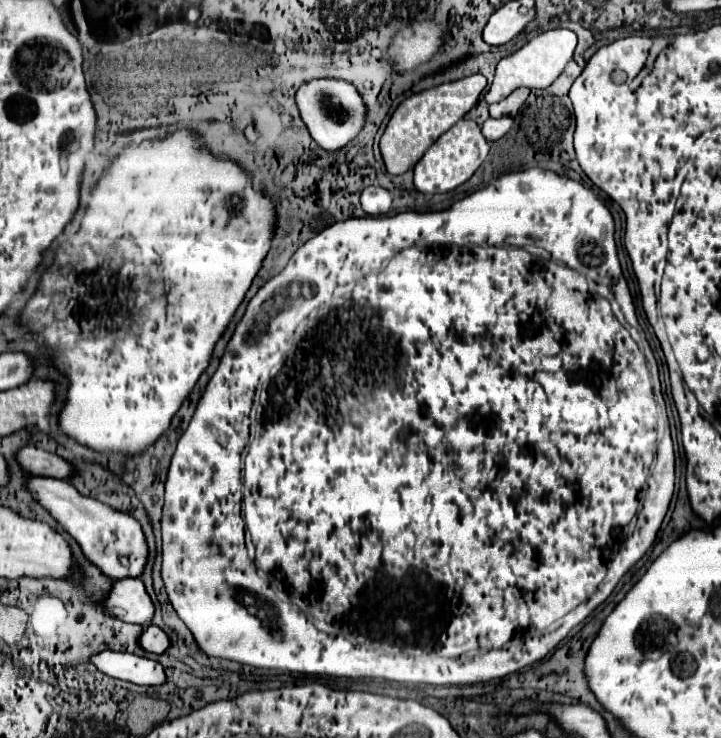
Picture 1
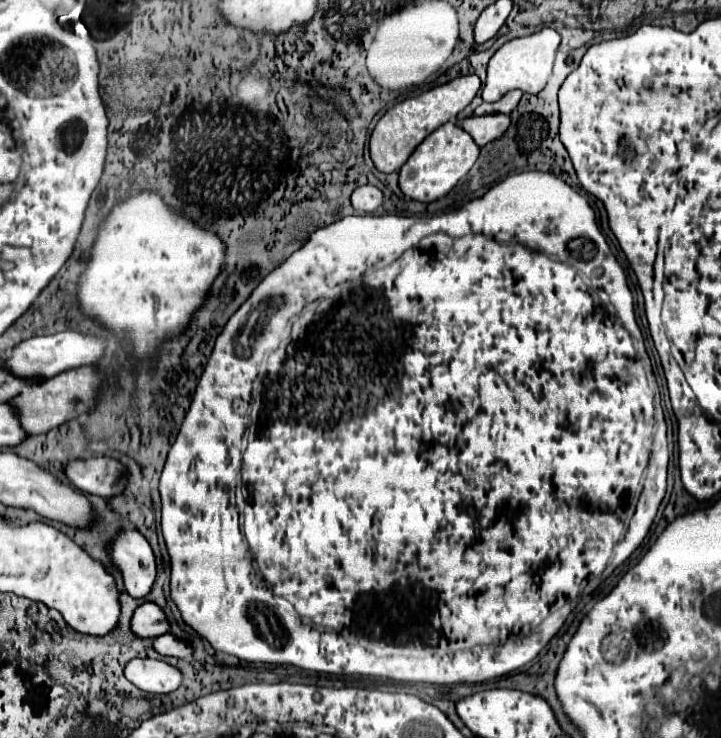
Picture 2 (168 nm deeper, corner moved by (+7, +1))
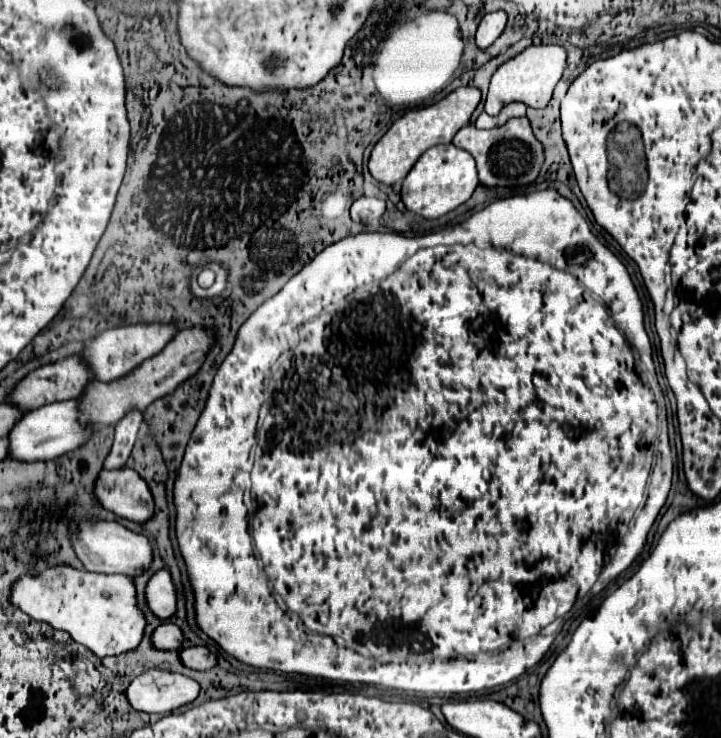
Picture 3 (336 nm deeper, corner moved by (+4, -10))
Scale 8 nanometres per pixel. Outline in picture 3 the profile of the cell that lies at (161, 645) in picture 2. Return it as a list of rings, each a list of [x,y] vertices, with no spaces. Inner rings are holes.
[[[190,647],[180,651],[180,659],[186,667],[198,669],[198,671],[208,671],[216,667],[216,655],[208,647]]]

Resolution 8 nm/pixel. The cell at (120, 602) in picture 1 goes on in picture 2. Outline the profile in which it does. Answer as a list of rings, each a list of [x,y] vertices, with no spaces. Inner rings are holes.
[[[143,602],[131,616],[131,630],[141,638],[155,638],[169,630],[163,610],[153,602]]]

